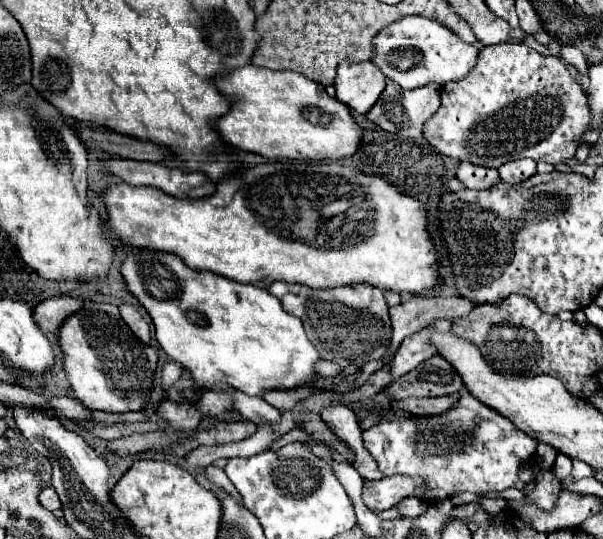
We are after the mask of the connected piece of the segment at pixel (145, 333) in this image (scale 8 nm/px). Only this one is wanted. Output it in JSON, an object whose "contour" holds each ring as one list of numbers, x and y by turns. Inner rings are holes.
{"contour":[[121,303,119,305,119,313,123,317,123,321,129,325,129,329,143,341,143,343,149,343,149,323,143,319,143,315,129,303]]}

